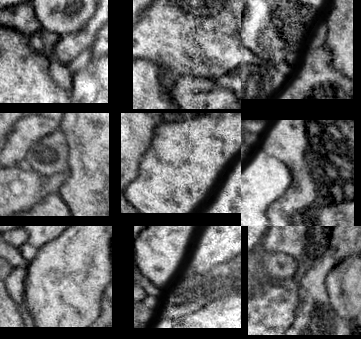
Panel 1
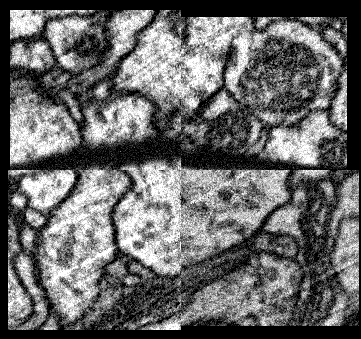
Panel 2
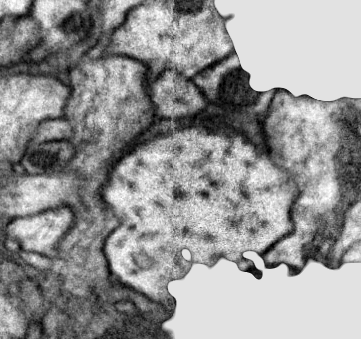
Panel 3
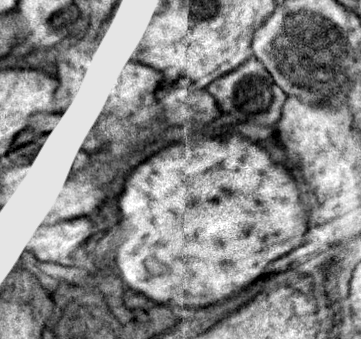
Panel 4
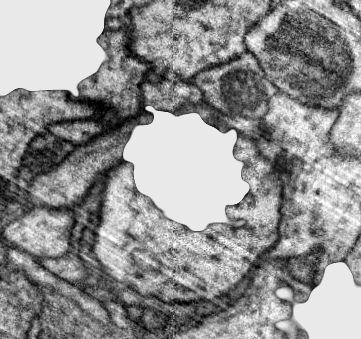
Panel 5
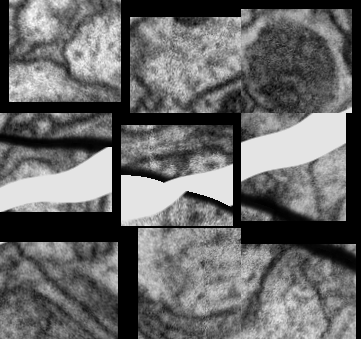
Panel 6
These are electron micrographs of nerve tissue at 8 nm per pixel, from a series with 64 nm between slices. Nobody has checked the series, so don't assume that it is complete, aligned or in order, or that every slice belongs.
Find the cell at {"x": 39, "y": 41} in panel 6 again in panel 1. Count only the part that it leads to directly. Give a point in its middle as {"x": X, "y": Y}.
{"x": 62, "y": 11}

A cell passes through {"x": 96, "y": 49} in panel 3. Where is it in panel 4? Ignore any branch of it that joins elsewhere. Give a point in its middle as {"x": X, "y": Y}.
{"x": 96, "y": 24}

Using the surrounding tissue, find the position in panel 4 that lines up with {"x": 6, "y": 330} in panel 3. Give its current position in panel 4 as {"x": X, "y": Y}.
{"x": 19, "y": 338}

